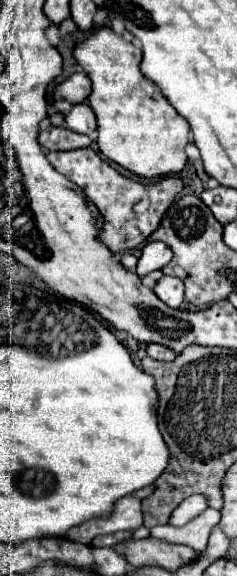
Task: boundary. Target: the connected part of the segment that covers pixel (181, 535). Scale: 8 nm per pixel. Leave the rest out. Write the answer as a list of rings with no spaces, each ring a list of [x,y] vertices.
[[[205,509],[199,517],[189,521],[183,527],[171,527],[171,525],[157,525],[151,527],[151,535],[157,539],[165,539],[171,543],[185,543],[193,547],[195,551],[203,551],[211,533],[211,527],[217,525],[221,519],[221,513],[217,509]]]

